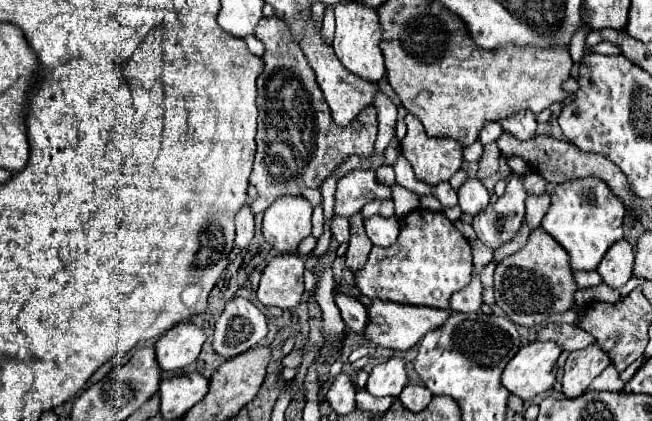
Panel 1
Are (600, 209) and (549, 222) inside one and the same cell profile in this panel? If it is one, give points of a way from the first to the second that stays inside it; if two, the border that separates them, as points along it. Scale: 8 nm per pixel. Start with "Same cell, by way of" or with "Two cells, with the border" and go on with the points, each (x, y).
Same cell, by way of (598, 221), (556, 227)

